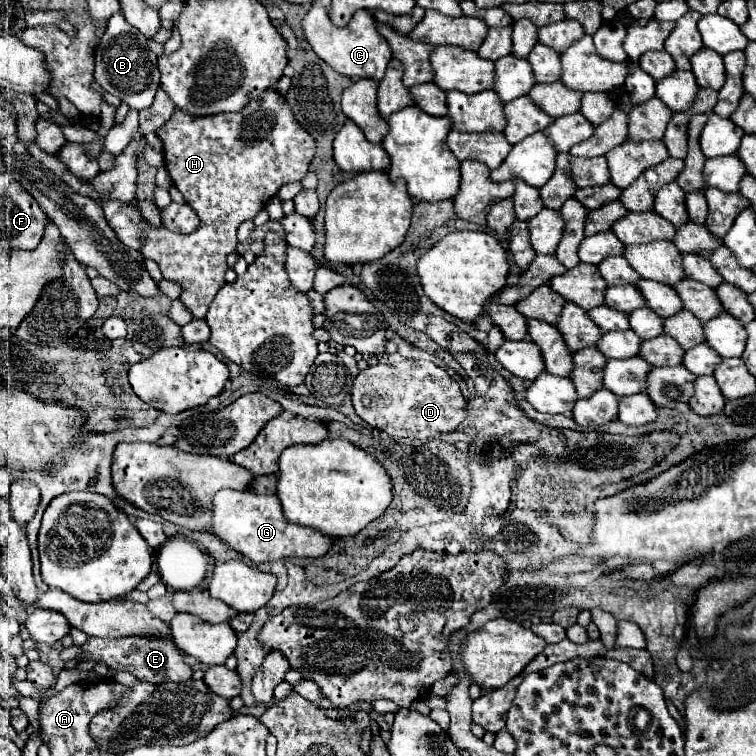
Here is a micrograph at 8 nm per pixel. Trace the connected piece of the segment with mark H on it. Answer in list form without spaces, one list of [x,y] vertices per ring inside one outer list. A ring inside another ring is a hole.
[[[275,90],[263,92],[261,98],[251,100],[251,104],[247,104],[247,108],[243,108],[237,114],[215,114],[205,118],[193,118],[187,112],[177,110],[171,116],[171,120],[157,130],[157,136],[163,140],[165,168],[177,190],[183,194],[185,202],[197,212],[201,224],[193,234],[183,236],[171,232],[164,226],[154,228],[145,218],[141,218],[143,224],[141,254],[159,264],[165,280],[181,284],[183,290],[179,300],[187,306],[193,318],[203,320],[211,300],[225,284],[227,272],[225,260],[231,252],[235,252],[239,224],[253,220],[257,212],[261,212],[265,204],[279,192],[283,184],[299,182],[305,176],[315,154],[315,140],[297,124],[285,98]]]

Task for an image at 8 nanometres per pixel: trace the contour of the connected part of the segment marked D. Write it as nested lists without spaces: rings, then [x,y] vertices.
[[[429,360],[381,362],[361,370],[351,388],[355,412],[369,426],[393,438],[429,440],[443,432],[453,432],[465,420],[465,398],[457,382]]]

